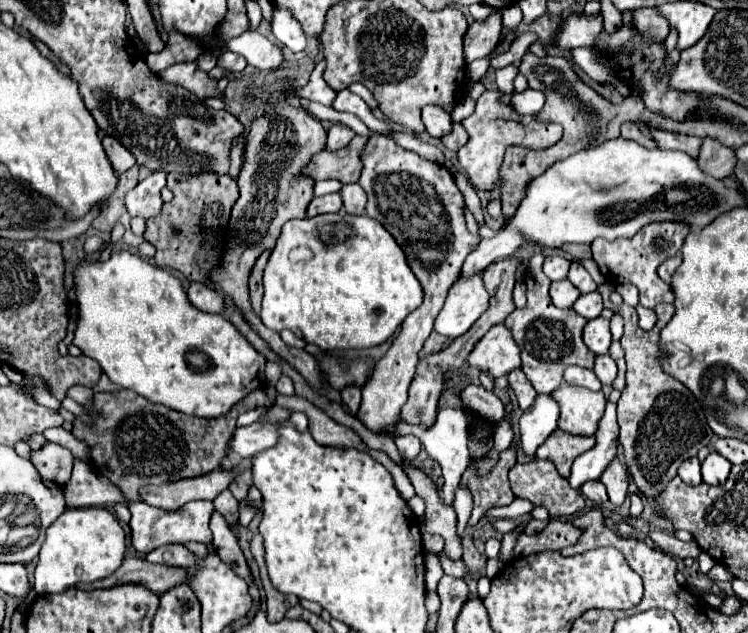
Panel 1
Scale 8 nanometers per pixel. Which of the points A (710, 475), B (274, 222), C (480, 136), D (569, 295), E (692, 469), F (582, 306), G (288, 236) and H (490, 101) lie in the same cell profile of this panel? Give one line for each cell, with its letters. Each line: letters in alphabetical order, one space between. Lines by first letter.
A
B
C H
D
E
F
G

